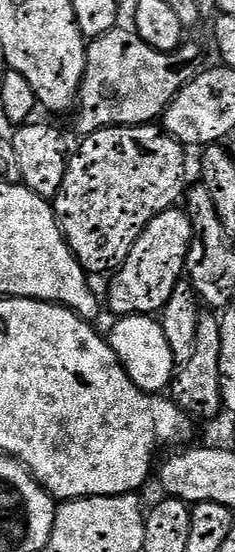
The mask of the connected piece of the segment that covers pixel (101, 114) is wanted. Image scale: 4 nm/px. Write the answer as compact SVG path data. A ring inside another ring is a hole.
M116 28L105 32L105 36L90 39L87 47L85 76L79 89L75 114L75 126L80 135L86 136L110 126L145 126L154 123L177 96L179 89L204 69L203 50L199 46L184 44L173 52L157 52L141 40L134 29Z

